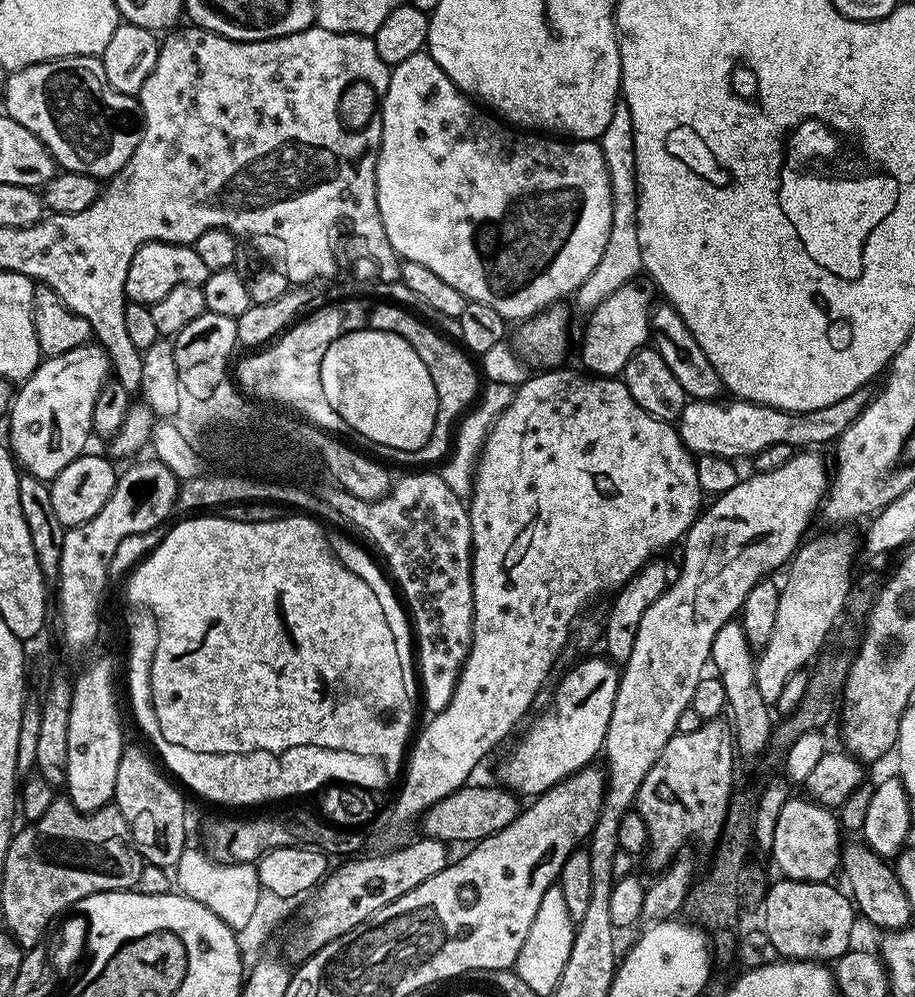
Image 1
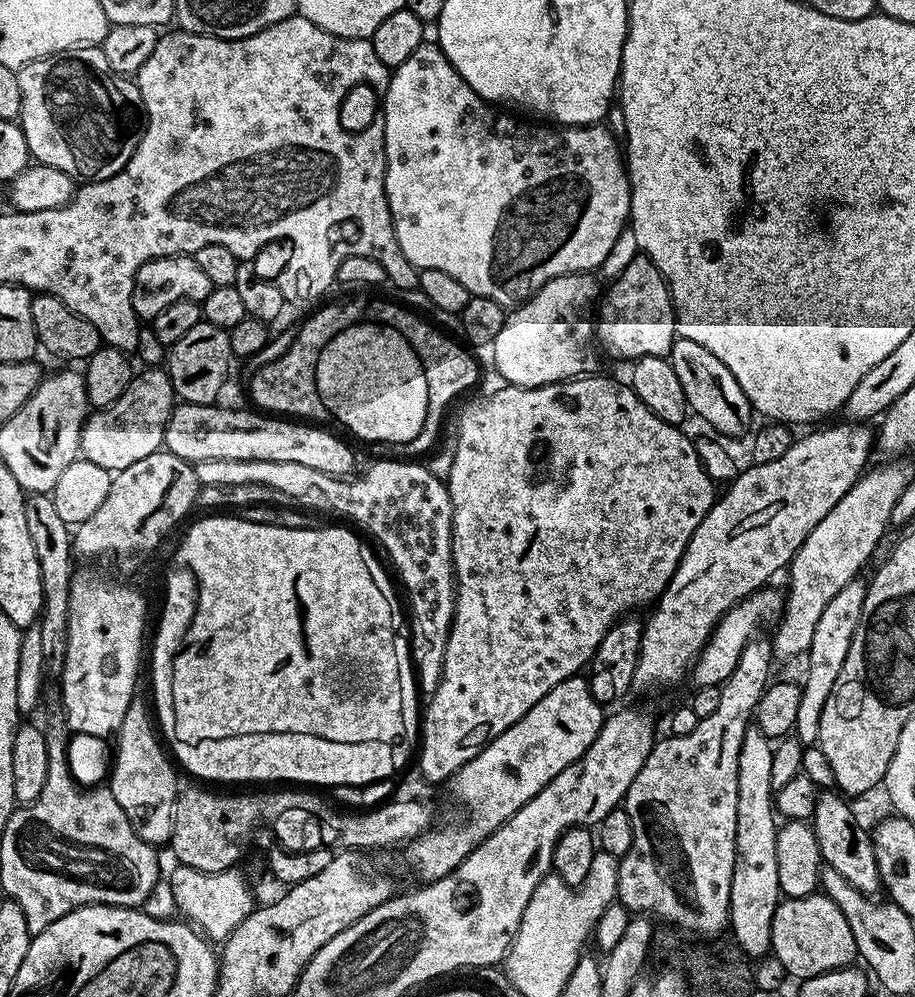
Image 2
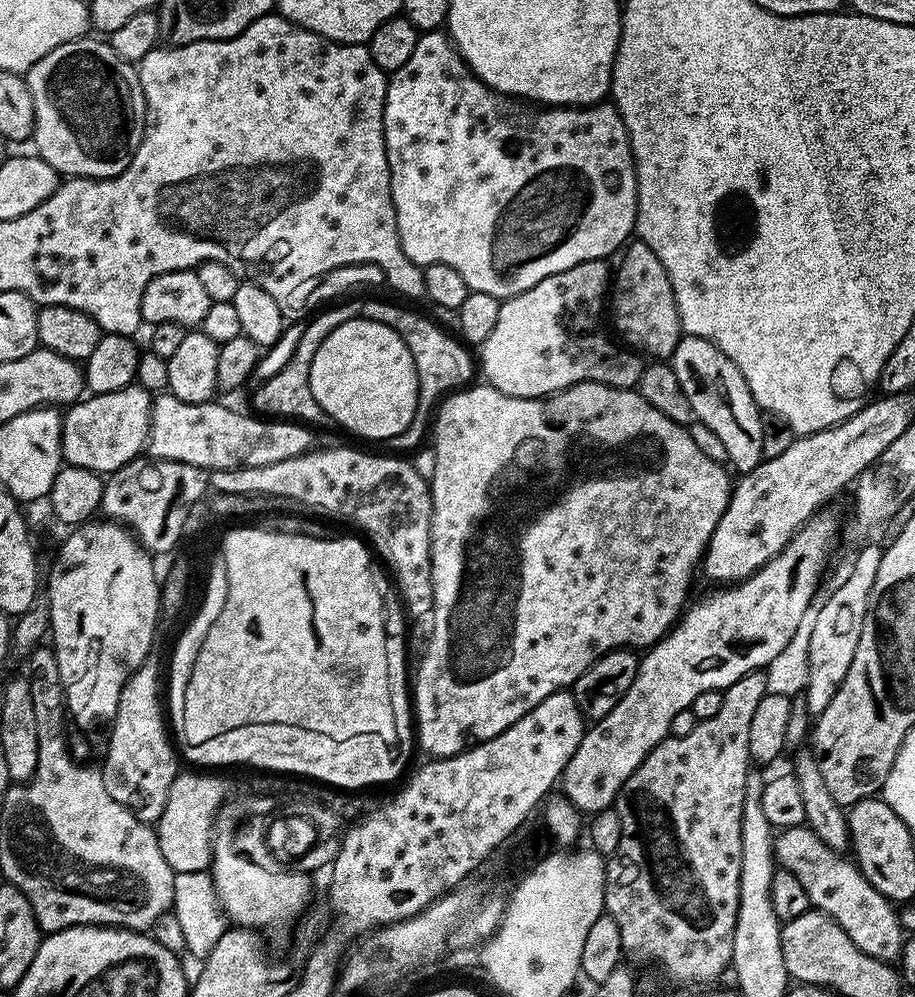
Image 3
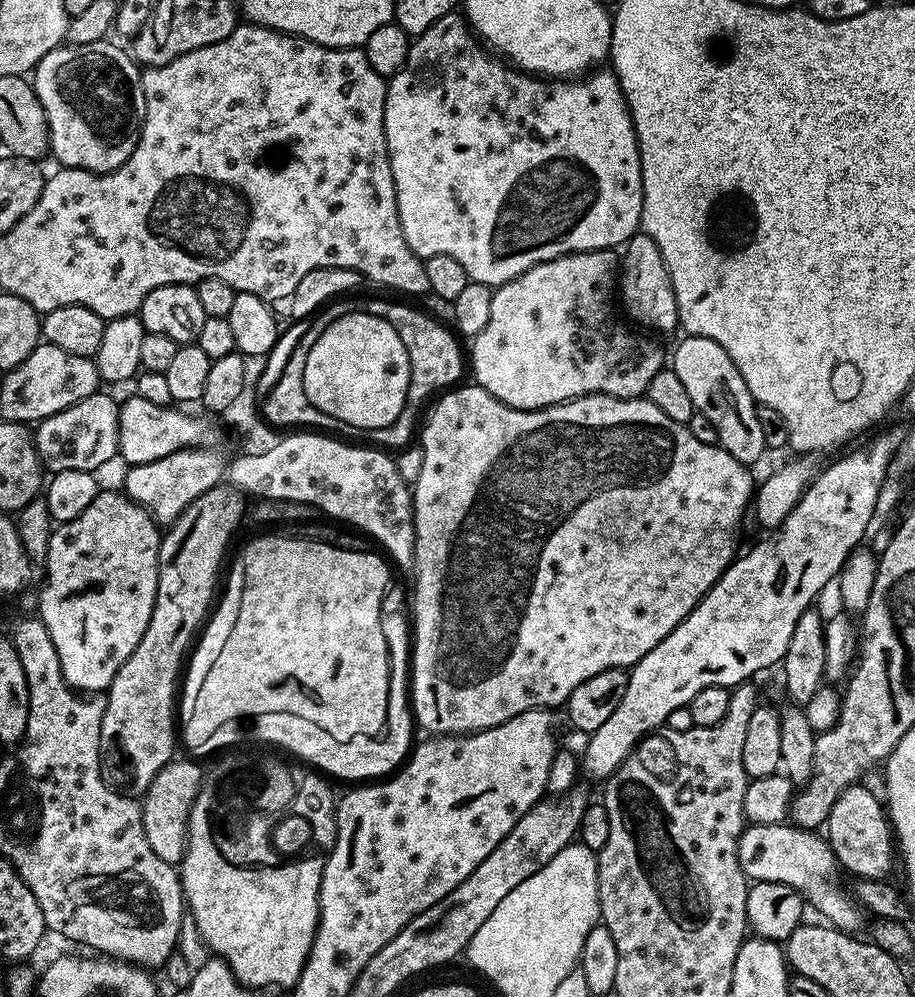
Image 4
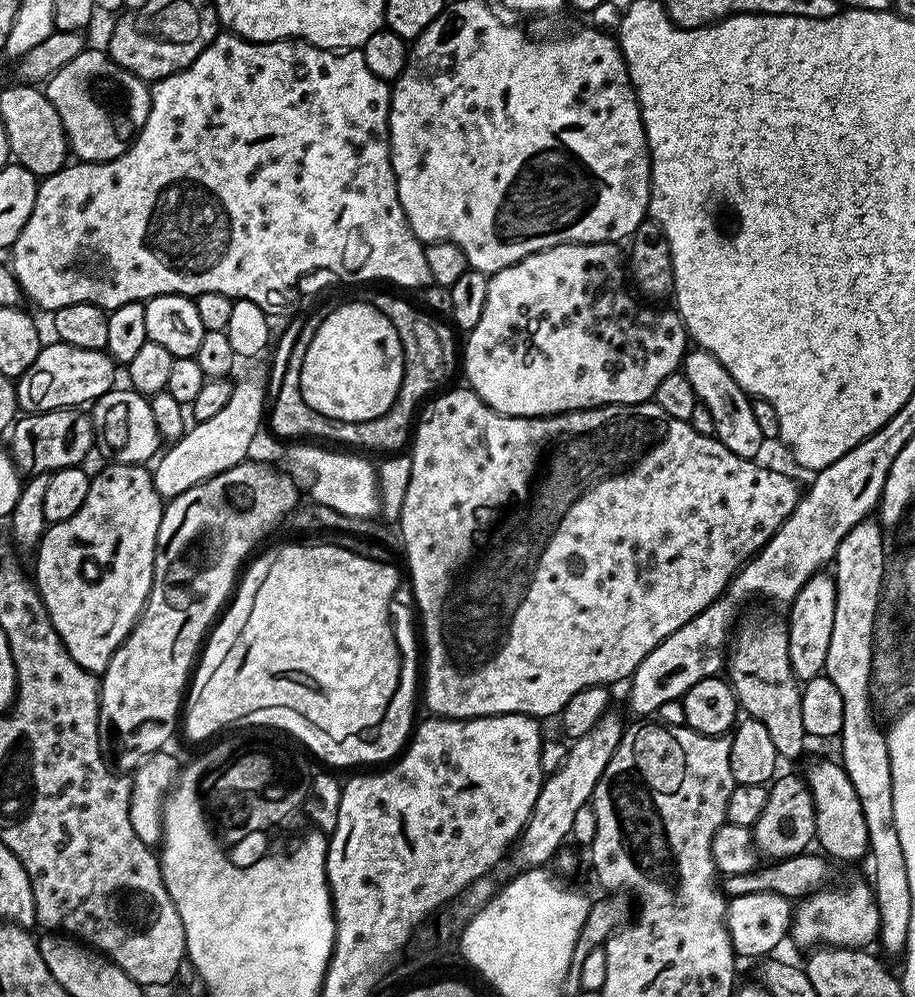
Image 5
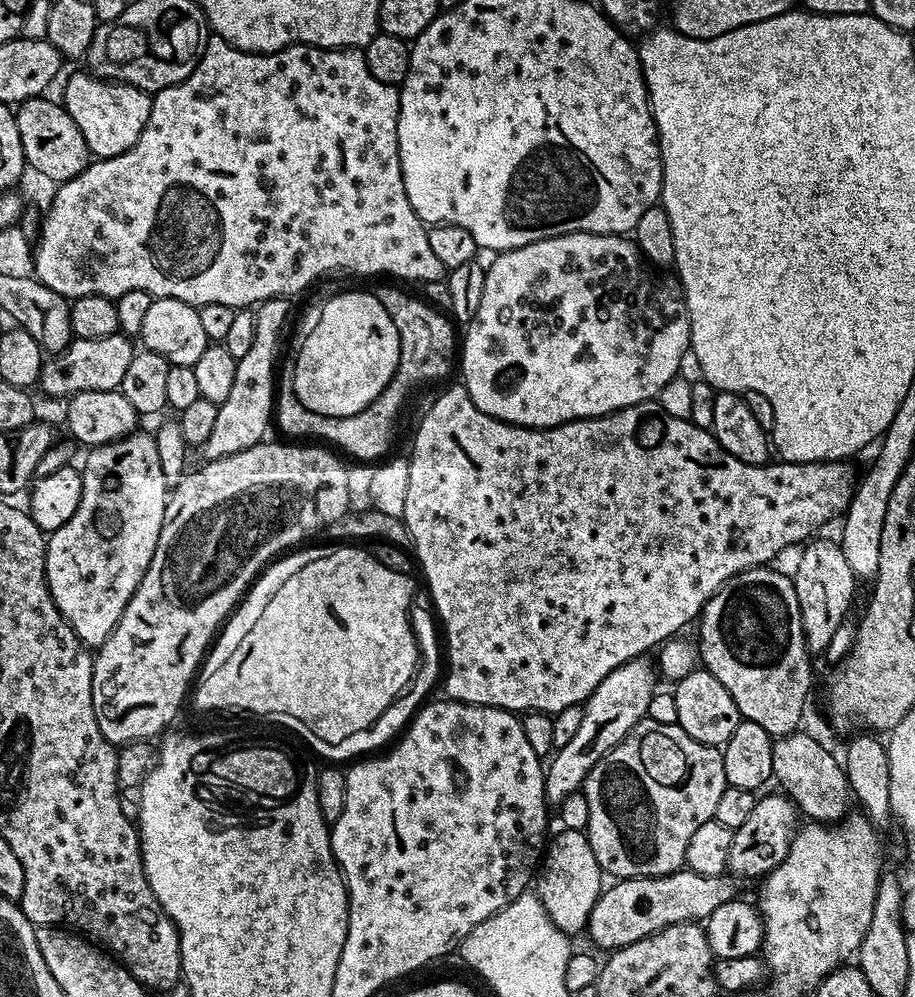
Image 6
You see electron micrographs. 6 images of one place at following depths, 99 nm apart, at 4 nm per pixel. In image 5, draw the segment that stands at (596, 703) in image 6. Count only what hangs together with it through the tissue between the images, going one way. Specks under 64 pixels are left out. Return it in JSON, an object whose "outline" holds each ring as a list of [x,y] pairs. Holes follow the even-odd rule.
{"outline":[[[615,710],[605,712],[585,736],[571,741],[562,766],[545,775],[538,798],[534,802],[534,810],[510,852],[510,861],[512,860],[516,872],[545,867],[565,847],[566,841],[572,835],[574,817],[578,810],[582,810],[582,806],[590,803],[594,786],[598,786],[598,778],[602,778],[602,770],[606,770],[606,762],[610,762],[618,742],[624,737],[625,727],[626,721]]]}

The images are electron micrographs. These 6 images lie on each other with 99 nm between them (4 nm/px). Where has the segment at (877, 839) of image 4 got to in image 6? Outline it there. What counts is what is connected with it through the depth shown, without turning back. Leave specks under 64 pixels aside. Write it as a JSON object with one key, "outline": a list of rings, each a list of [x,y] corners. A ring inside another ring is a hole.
{"outline":[[[804,730],[781,736],[773,743],[772,774],[775,783],[781,784],[783,794],[803,815],[804,812],[808,815],[809,821],[822,824],[839,822],[849,811],[848,775],[845,774],[841,761],[837,757],[835,760],[814,737],[807,736]]]}

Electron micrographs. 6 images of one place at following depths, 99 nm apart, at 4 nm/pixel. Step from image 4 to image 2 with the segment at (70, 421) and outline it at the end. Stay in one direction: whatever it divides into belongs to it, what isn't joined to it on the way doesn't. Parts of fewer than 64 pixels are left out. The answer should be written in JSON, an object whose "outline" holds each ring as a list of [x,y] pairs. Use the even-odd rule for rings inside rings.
{"outline":[[[148,366],[140,371],[133,375],[122,398],[109,408],[93,411],[80,432],[80,456],[113,474],[161,451],[164,430],[172,417],[174,393],[167,371],[160,366]]]}

